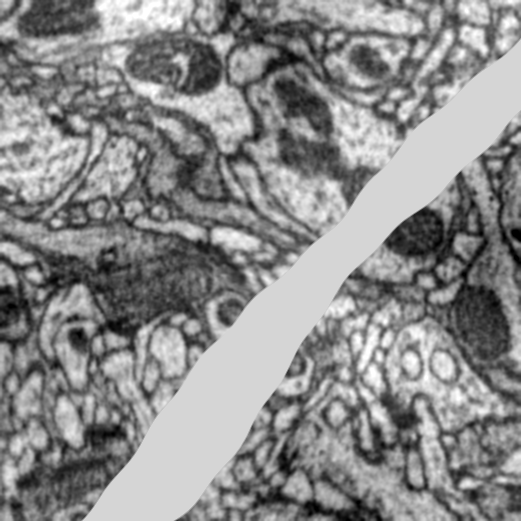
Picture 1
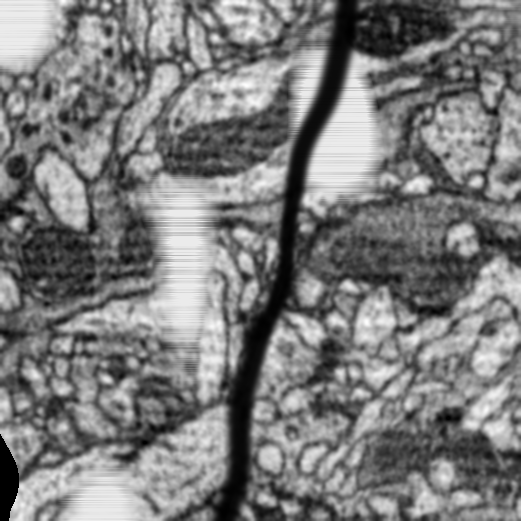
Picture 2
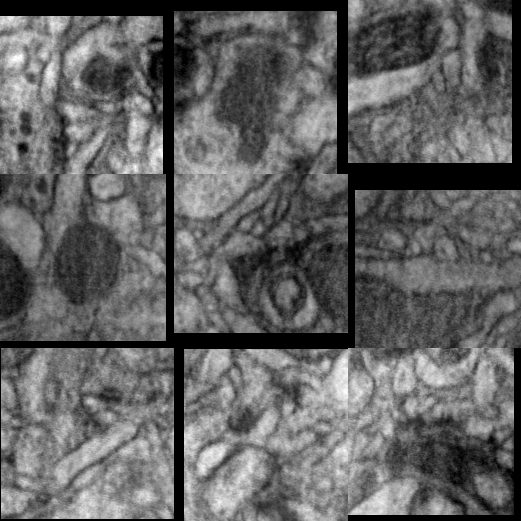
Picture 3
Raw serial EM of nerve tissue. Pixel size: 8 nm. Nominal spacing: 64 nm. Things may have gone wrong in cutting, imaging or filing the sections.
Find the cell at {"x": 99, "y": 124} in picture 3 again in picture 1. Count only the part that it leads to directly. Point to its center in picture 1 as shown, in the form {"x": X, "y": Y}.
{"x": 495, "y": 166}

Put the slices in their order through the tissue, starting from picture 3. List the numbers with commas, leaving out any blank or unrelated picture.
3, 1, 2

